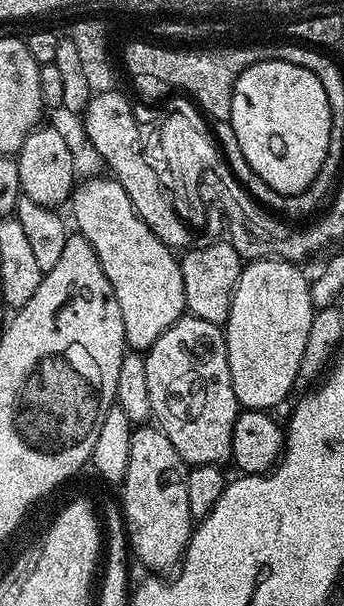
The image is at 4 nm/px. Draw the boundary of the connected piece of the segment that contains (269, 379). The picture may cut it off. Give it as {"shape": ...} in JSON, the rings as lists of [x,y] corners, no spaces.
{"shape":[[[280,258],[250,261],[239,276],[233,303],[223,329],[238,407],[272,411],[299,382],[300,364],[311,331],[315,307],[309,291],[311,282],[300,265]]]}

